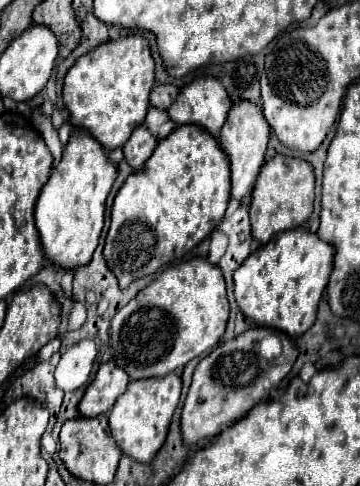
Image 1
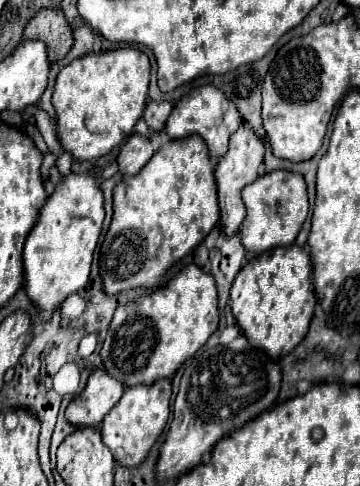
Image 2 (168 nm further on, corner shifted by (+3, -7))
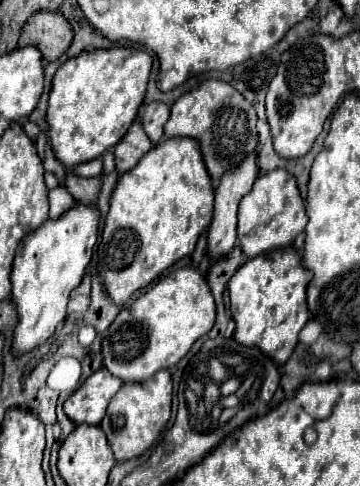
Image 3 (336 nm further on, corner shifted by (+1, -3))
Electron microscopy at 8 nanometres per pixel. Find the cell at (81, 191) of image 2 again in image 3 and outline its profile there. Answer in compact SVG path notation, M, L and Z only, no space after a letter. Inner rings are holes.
M78 203L66 211L60 219L48 219L40 229L32 231L18 245L10 281L12 281L12 303L16 305L18 325L12 339L12 355L24 355L34 347L44 345L66 319L66 305L70 293L78 287L90 263L92 249L98 237L100 213L92 205Z

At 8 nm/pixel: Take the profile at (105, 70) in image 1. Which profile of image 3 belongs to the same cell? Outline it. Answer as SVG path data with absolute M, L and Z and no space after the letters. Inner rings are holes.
M126 47L96 49L92 53L84 51L58 67L52 79L52 89L48 93L46 123L48 123L48 139L52 151L56 159L64 163L66 169L102 157L110 147L114 147L126 135L128 127L138 115L138 107L144 101L150 67L152 67L152 59L148 57L148 53L138 49L126 49Z

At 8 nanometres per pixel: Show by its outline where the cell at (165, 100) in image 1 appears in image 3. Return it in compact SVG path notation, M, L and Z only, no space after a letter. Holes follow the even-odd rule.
M148 103L146 113L142 119L142 125L152 139L152 143L158 143L158 139L164 135L164 123L170 117L170 107L164 103Z

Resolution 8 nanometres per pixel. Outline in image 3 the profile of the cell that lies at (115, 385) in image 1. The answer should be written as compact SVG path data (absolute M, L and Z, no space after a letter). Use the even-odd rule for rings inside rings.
M104 367L94 371L78 391L64 401L64 411L74 423L100 423L110 399L118 393L122 381Z

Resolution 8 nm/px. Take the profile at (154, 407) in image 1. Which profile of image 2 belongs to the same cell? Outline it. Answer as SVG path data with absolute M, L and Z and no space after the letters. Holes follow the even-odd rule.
M158 379L152 385L128 387L124 391L122 399L104 417L102 439L104 439L104 445L110 447L112 457L114 457L114 461L118 461L118 465L136 467L148 457L152 445L158 441L158 437L162 435L162 431L168 423L170 395L172 395L172 385L168 379Z

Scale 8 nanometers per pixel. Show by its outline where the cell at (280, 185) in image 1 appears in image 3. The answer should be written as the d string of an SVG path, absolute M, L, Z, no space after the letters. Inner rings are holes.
M274 169L260 175L252 191L240 201L238 209L238 241L246 257L256 257L264 251L288 247L294 237L304 231L308 215L304 211L304 201L298 195L298 185L294 175L284 169Z

